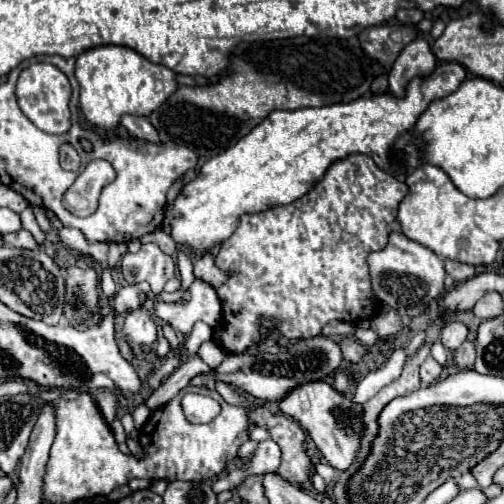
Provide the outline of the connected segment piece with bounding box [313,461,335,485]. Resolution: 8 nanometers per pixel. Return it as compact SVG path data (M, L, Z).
M319 461L319 463L315 463L313 467L315 467L315 471L317 471L317 473L319 473L319 475L321 475L325 481L327 481L327 485L333 485L335 469L333 469L329 463L321 463L321 461Z

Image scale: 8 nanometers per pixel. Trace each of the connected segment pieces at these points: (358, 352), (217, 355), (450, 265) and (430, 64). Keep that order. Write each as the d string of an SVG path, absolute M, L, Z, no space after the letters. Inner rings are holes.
M343 337L343 339L339 341L339 345L341 345L341 353L343 353L343 359L345 359L345 361L357 363L357 361L361 359L361 355L363 355L363 347L361 347L355 339Z
M206 341L205 343L201 344L201 347L199 347L197 354L213 370L215 367L220 365L221 361L223 361L226 352L220 346L213 344L211 341Z
M445 259L445 271L447 271L447 275L451 275L459 283L467 281L469 277L475 275L475 267L473 265L465 265L465 263L451 261L451 259Z
M417 37L413 39L397 57L397 61L391 67L389 73L389 91L397 97L405 95L405 85L413 77L425 77L435 69L437 59L433 57L431 45L423 39Z

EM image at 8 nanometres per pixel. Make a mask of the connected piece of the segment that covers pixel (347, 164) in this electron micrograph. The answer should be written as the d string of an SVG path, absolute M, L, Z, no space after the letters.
M349 155L335 161L325 177L305 197L289 205L275 205L261 213L247 213L241 217L235 233L221 245L215 263L221 269L233 269L237 275L229 277L225 285L217 289L223 305L223 319L215 327L215 339L229 353L243 353L251 349L259 339L259 315L265 319L281 319L277 331L289 339L309 339L321 333L321 327L333 319L357 323L375 315L375 299L371 293L371 281L365 257L371 251L379 251L387 243L391 231L399 231L397 207L407 195L407 185L375 167L367 155Z

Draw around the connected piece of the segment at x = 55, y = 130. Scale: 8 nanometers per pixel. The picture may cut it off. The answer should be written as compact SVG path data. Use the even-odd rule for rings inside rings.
M33 63L31 67L23 69L17 81L17 101L23 113L45 133L61 135L71 129L71 111L69 111L69 99L71 99L71 85L67 75L57 69L51 63Z

